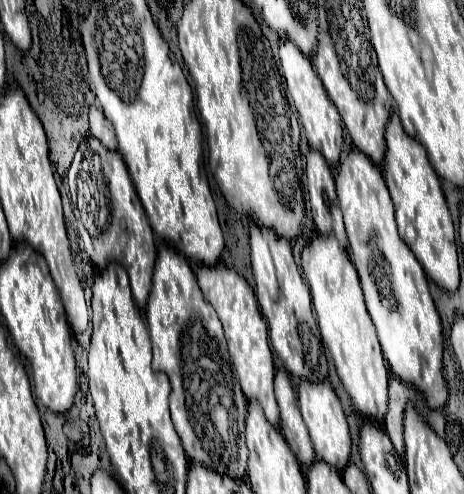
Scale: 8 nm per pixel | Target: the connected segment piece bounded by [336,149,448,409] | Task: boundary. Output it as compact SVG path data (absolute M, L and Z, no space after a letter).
M352 149L340 163L336 177L338 203L344 213L352 263L358 269L368 313L390 365L400 381L424 391L432 409L442 409L448 391L442 375L442 323L428 291L422 265L398 235L394 205L380 169L358 149Z

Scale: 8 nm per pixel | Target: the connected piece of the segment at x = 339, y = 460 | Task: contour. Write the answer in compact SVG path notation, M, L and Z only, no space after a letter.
M302 381L298 387L298 405L304 417L304 423L312 435L312 445L316 447L316 457L324 459L328 465L336 467L338 471L344 471L350 459L350 427L344 415L344 409L340 405L340 399L336 397L330 381L312 383Z

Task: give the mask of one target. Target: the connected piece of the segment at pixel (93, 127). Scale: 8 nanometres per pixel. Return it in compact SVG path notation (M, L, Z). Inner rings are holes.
M90 107L90 135L94 135L104 147L108 147L112 151L116 149L114 127L112 127L112 123L108 123L104 113L96 107Z

